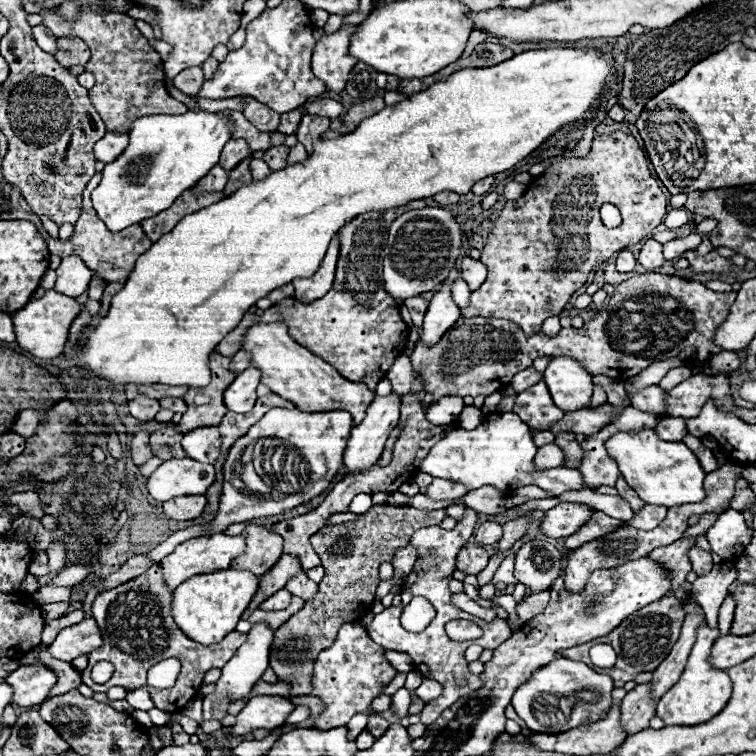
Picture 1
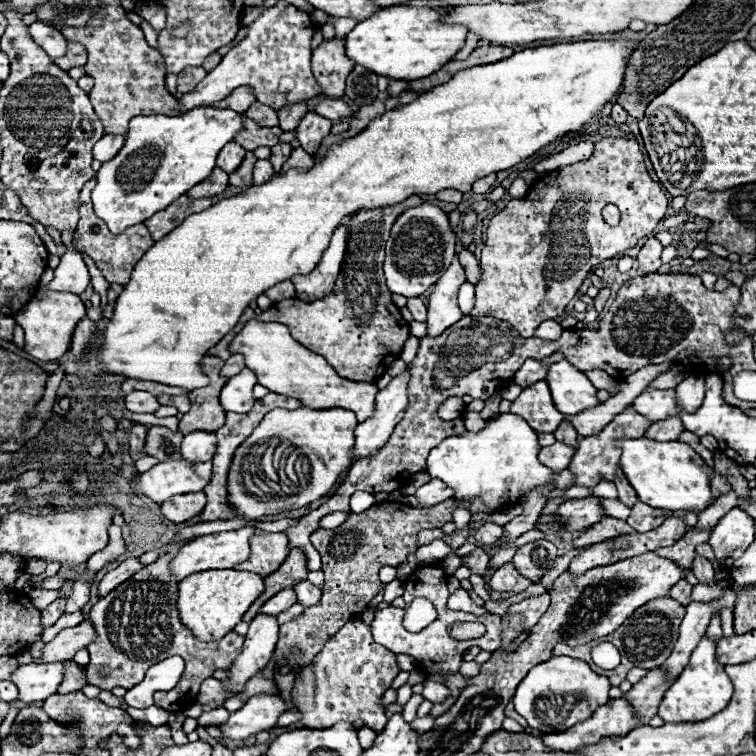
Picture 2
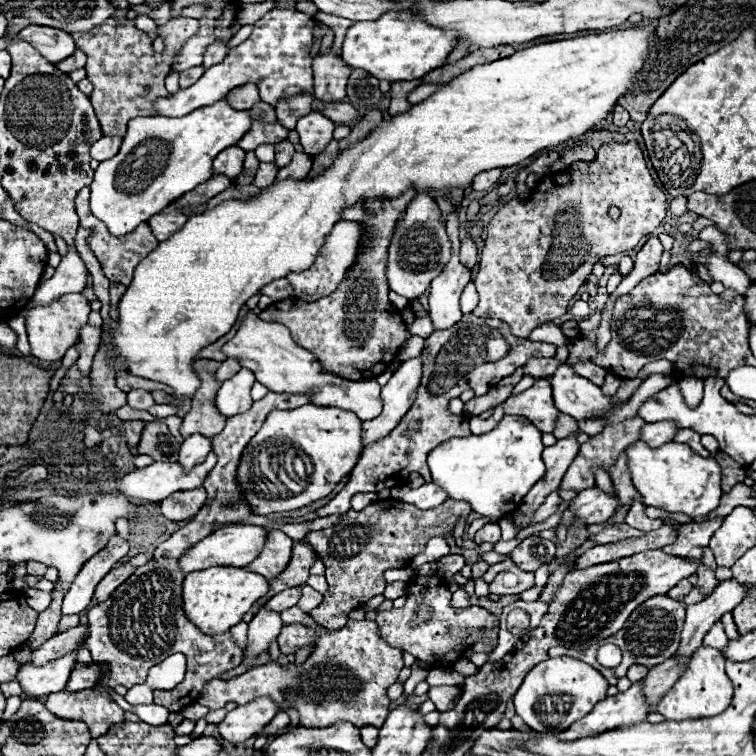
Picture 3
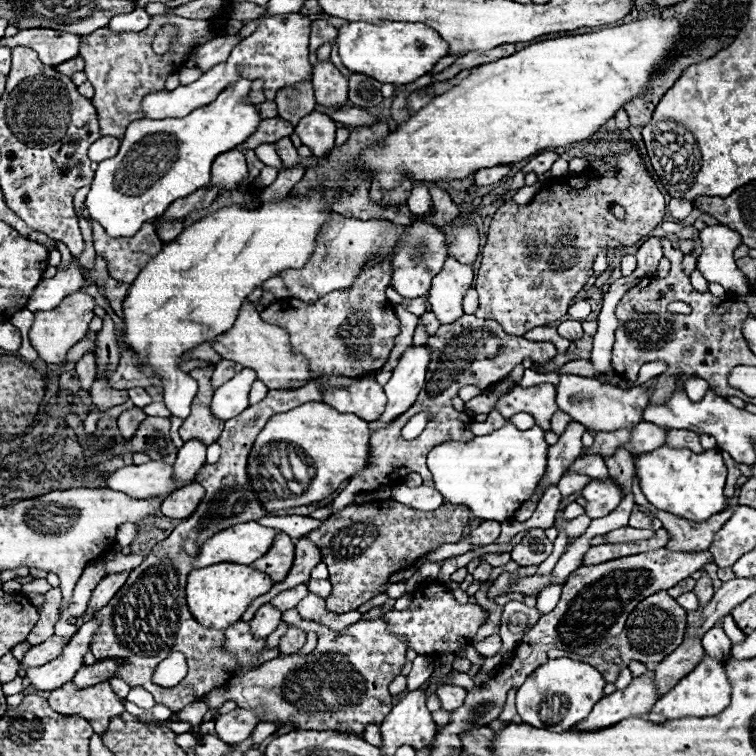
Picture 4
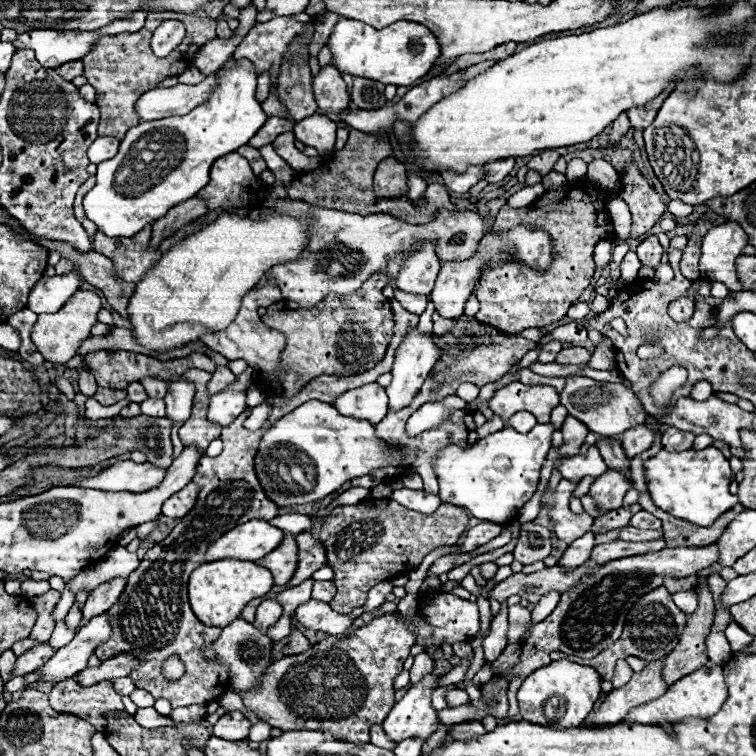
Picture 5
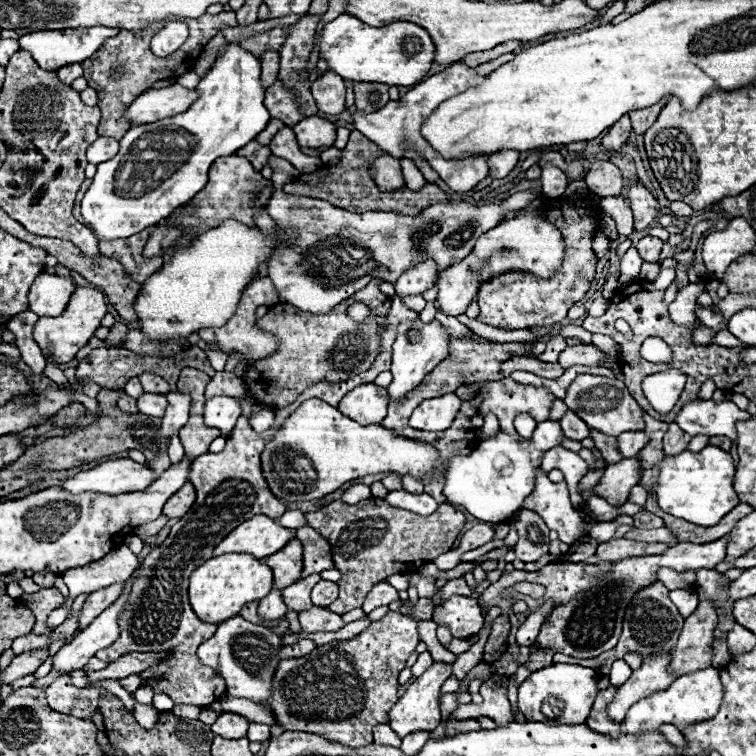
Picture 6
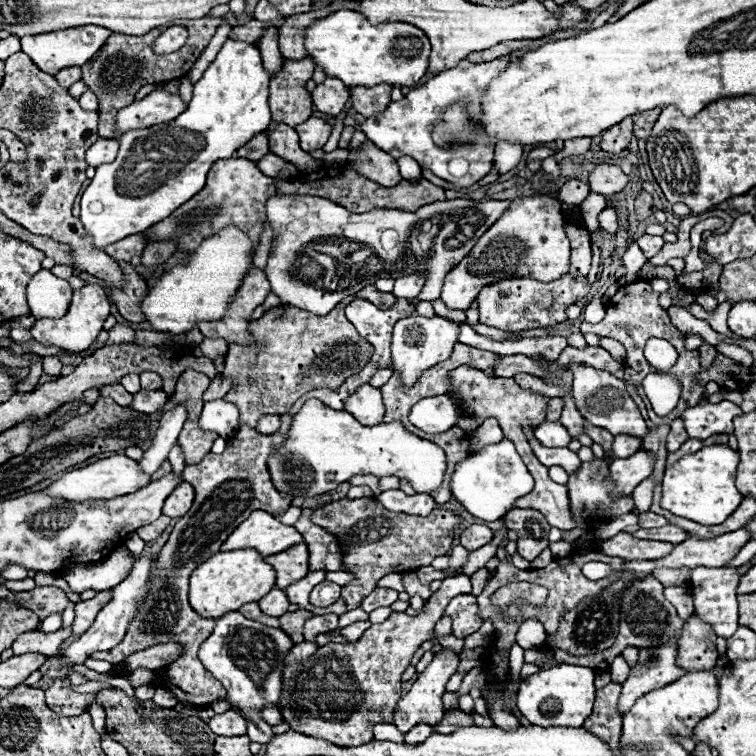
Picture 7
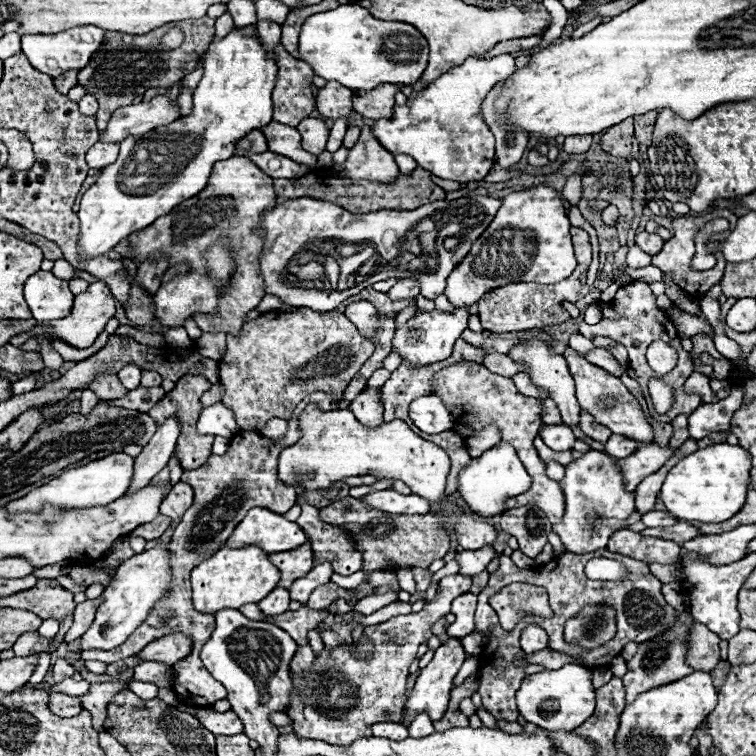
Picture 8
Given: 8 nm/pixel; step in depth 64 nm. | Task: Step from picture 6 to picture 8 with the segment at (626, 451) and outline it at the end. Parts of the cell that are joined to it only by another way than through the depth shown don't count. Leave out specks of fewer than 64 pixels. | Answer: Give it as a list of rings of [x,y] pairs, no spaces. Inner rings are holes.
[[[612,434],[610,440],[604,444],[604,452],[614,456],[614,458],[626,458],[630,456],[634,450],[638,448],[638,442],[630,440],[630,438],[622,438],[618,434]]]

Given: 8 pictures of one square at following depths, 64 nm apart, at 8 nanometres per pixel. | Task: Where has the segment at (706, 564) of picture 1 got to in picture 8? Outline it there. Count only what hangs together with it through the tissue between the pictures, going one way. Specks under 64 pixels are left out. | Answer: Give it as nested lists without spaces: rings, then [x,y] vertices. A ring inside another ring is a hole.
[[[694,624],[690,630],[690,648],[688,648],[688,664],[694,670],[710,672],[720,662],[720,638],[710,632],[702,624]]]

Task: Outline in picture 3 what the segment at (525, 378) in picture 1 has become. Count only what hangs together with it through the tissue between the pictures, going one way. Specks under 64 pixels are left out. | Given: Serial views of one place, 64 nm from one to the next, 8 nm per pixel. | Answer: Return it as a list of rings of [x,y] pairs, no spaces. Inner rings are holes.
[[[540,358],[540,360],[528,360],[524,366],[524,374],[530,374],[534,378],[548,378],[558,370],[562,362],[556,358]]]

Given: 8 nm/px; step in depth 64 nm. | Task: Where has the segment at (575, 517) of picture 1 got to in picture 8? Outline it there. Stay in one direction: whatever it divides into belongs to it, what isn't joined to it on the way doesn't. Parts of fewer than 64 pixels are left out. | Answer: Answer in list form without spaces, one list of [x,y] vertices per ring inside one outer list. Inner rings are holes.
[[[644,444],[640,446],[630,458],[622,458],[620,470],[624,474],[624,486],[626,490],[636,490],[636,486],[650,474],[658,472],[674,454],[678,448],[672,446],[660,446],[660,444]]]

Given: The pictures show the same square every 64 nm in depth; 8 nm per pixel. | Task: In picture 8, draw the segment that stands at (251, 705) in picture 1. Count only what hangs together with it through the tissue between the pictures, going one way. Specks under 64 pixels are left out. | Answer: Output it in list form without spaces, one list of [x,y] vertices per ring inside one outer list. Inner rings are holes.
[[[198,708],[196,718],[206,726],[214,736],[234,736],[242,734],[244,726],[242,720],[232,712],[216,712],[214,708]]]

